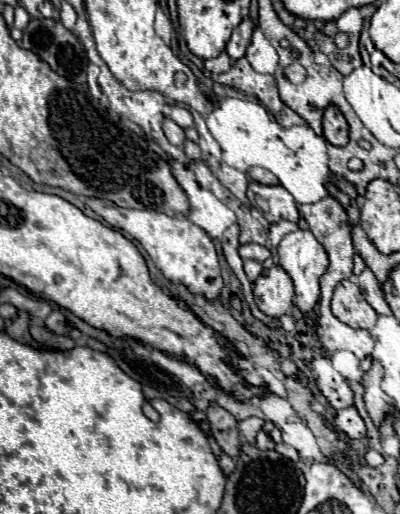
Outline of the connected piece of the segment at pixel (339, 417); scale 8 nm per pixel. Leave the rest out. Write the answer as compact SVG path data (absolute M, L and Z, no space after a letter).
M346 407L336 411L336 417L332 421L332 427L342 433L346 439L354 441L354 439L362 439L366 435L366 427L362 417L358 415L356 407Z

